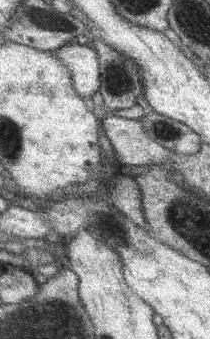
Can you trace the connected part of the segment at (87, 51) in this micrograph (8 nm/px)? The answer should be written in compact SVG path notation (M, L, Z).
M69 43L55 55L71 69L74 87L81 96L87 98L101 91L100 55L90 44Z

